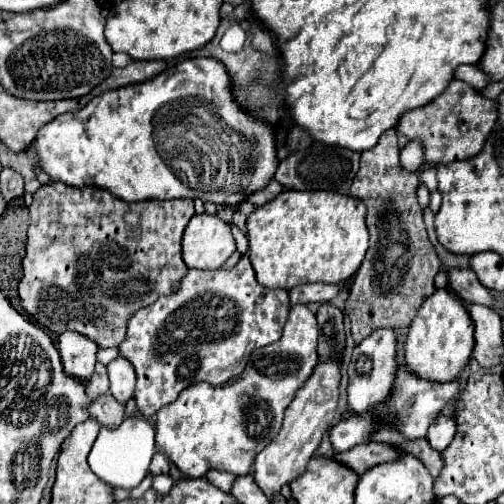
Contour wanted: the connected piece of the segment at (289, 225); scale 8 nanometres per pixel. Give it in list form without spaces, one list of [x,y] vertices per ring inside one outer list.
[[[283,189],[275,199],[257,207],[247,217],[247,237],[249,237],[249,259],[255,269],[257,281],[263,287],[283,287],[291,289],[301,283],[339,283],[347,281],[361,265],[367,245],[369,233],[365,223],[367,209],[363,201],[331,193],[331,191],[291,191]]]

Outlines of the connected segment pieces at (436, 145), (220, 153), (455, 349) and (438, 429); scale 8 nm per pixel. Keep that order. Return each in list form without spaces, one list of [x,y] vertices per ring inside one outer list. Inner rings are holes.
[[[453,81],[441,97],[431,101],[425,107],[403,113],[397,121],[397,133],[405,135],[407,141],[421,141],[423,157],[429,165],[447,165],[461,159],[471,159],[481,153],[491,129],[499,119],[497,101],[487,99],[479,91],[475,91],[465,81]]]
[[[211,57],[185,59],[151,81],[105,91],[83,109],[55,117],[39,129],[31,149],[35,149],[37,163],[51,181],[63,181],[73,187],[103,187],[123,201],[189,197],[235,207],[273,179],[277,159],[273,129],[245,115],[233,103],[229,85],[231,79],[221,61]]]
[[[449,287],[435,289],[435,293],[427,297],[427,301],[423,301],[419,313],[409,325],[409,333],[405,339],[407,367],[419,377],[439,383],[459,377],[461,369],[467,365],[473,353],[473,333],[475,327],[471,325],[471,317],[459,295],[451,293]]]
[[[439,415],[431,427],[429,427],[429,433],[427,433],[427,441],[433,449],[437,451],[443,451],[447,449],[447,445],[453,441],[455,437],[455,431],[457,431],[457,423],[453,417],[447,417],[447,415]]]

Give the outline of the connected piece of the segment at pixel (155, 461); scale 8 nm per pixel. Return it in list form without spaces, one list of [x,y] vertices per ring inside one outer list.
[[[155,453],[155,457],[151,459],[151,475],[169,475],[171,467],[169,467],[169,461],[163,453]]]

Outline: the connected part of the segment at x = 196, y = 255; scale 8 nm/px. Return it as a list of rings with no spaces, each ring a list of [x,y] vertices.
[[[193,215],[183,233],[183,261],[189,269],[221,269],[235,253],[235,239],[217,215]]]

